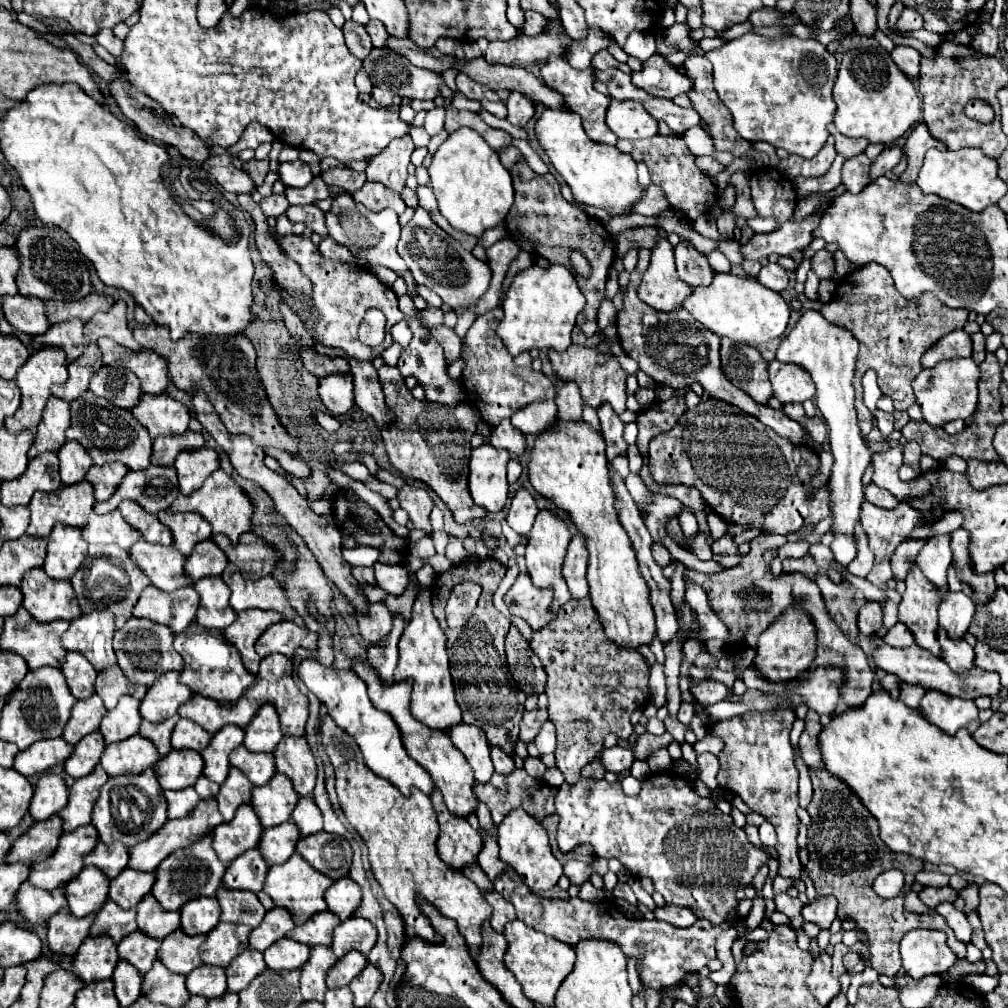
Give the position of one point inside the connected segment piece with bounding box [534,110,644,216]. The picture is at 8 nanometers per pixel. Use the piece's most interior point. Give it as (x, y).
(598, 175)

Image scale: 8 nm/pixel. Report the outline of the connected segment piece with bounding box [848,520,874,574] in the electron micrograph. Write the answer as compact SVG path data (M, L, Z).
M860 520L855 525L855 538L858 538L858 556L848 566L848 572L852 572L852 574L868 574L872 570L874 554L868 548L868 540L866 540L866 534L864 534Z

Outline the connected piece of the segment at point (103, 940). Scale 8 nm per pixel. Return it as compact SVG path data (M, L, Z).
M108 936L86 938L72 960L72 972L84 982L92 984L98 980L112 978L112 972L118 964L116 944Z

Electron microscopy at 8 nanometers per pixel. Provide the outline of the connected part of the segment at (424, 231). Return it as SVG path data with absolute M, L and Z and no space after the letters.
M416 208L414 218L406 228L402 228L402 236L398 242L398 252L406 260L412 276L436 292L444 304L452 310L468 310L478 304L482 294L488 290L492 280L492 270L484 260L472 256L472 252L464 250L458 240L440 230L424 208Z

